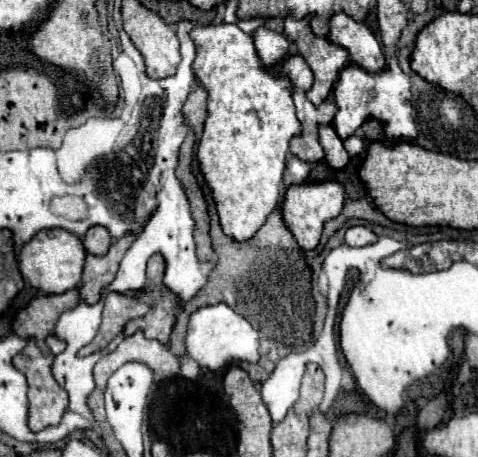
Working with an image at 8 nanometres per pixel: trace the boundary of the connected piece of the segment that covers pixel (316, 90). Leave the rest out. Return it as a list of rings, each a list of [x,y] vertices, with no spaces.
[[[286,17],[284,35],[296,43],[300,55],[314,73],[314,85],[306,93],[314,105],[320,105],[328,99],[328,93],[336,85],[342,67],[348,63],[348,51],[344,47],[332,45],[330,41],[316,37],[310,29],[308,19]]]

